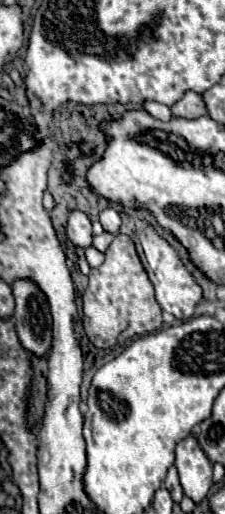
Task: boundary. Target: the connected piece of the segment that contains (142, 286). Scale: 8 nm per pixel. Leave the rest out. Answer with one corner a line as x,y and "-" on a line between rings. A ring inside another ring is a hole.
115,235
111,247
105,251
105,261
101,267
91,269
89,273
89,285
83,293
83,327
89,337
89,341
95,347
107,349
115,347
123,337
133,337
133,335
145,335
145,333
155,333
161,329
163,319
161,319
161,307
155,301
155,289
147,277
147,271
143,269
139,255
135,251
133,241
127,235

